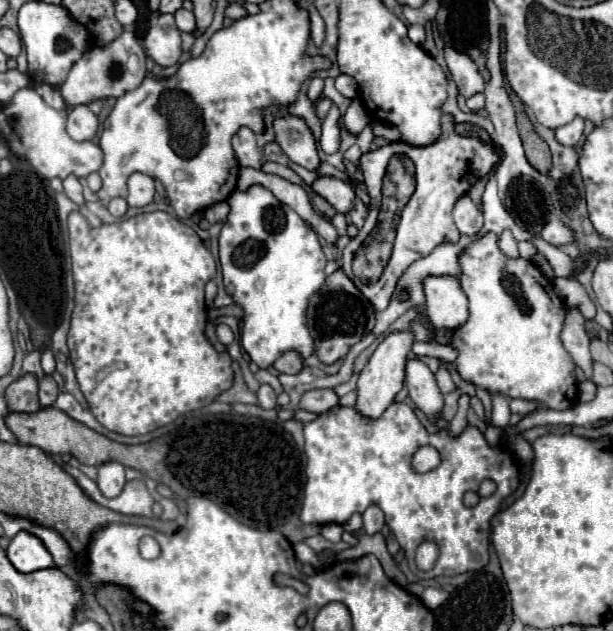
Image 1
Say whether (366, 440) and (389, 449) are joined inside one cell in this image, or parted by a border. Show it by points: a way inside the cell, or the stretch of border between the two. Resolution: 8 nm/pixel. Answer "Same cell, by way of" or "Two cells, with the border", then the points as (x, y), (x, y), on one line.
Same cell, by way of (377, 446)

